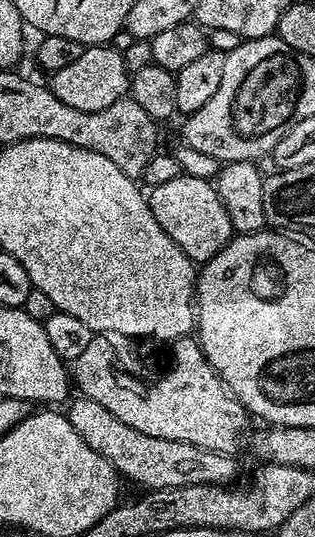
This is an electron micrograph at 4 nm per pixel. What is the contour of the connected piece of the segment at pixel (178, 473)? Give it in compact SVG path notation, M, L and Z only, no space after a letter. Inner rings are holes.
M82 395L76 396L76 398L76 401L73 402L74 400L72 400L66 406L68 409L65 409L65 415L69 419L69 423L73 423L73 431L77 431L77 435L81 435L81 439L85 439L85 443L89 443L89 447L93 447L93 451L97 451L97 455L104 457L115 468L116 473L122 475L126 480L128 477L129 480L136 481L139 485L144 485L142 487L144 490L185 487L193 483L231 485L234 482L234 460L236 458L232 454L209 451L208 449L202 449L196 445L181 443L173 439L157 439L153 435L141 435L141 431L133 431L133 427L125 427L125 423L121 423L121 419L117 419L117 415L112 415L110 411L105 411L105 407L101 407L101 403L93 403L93 399Z

